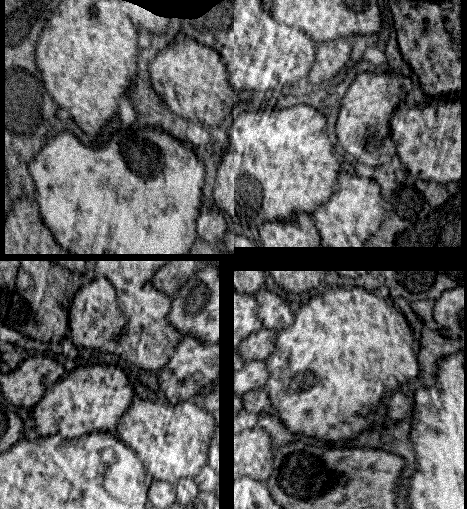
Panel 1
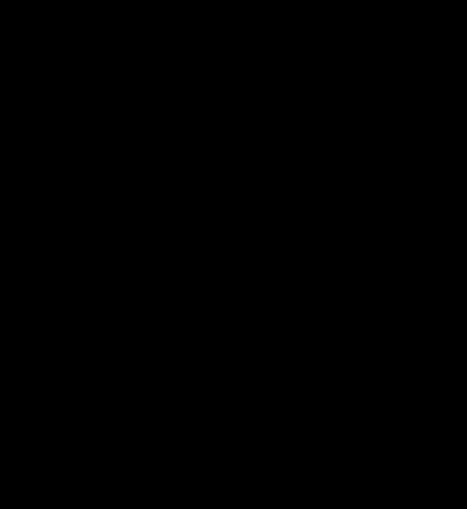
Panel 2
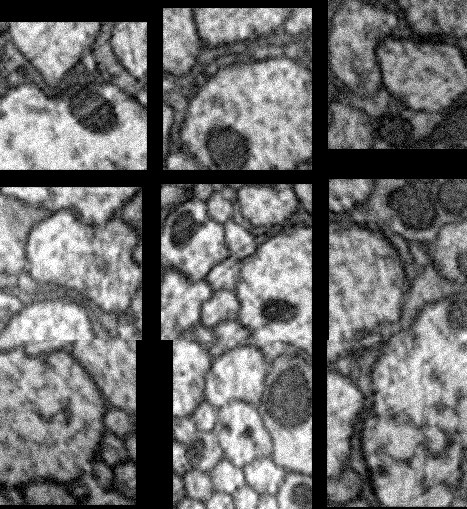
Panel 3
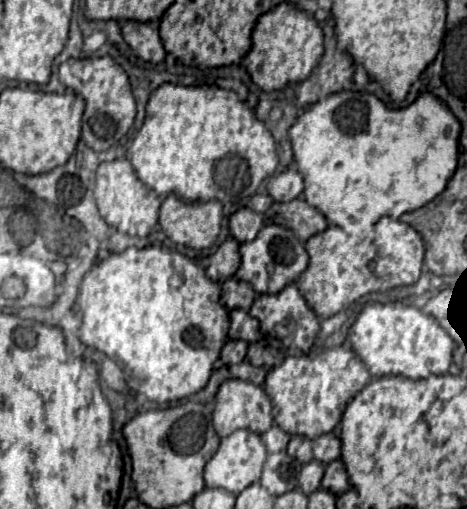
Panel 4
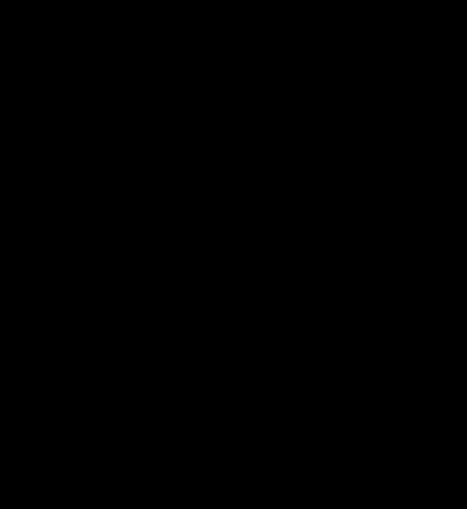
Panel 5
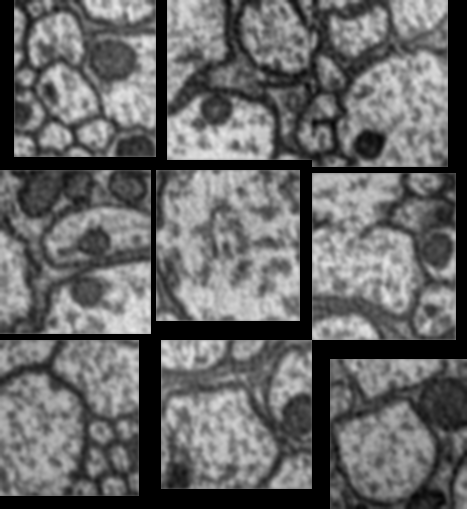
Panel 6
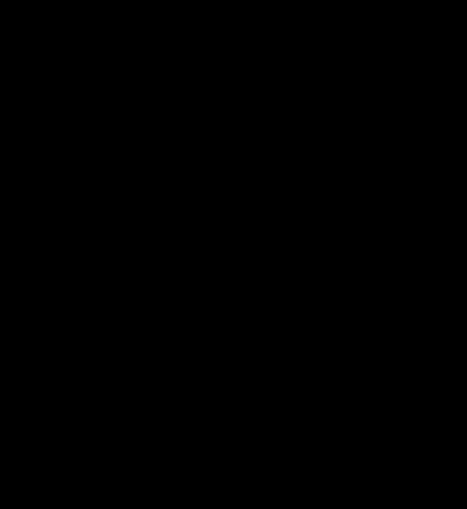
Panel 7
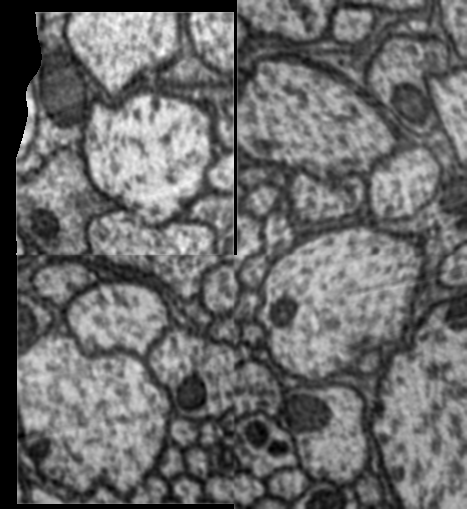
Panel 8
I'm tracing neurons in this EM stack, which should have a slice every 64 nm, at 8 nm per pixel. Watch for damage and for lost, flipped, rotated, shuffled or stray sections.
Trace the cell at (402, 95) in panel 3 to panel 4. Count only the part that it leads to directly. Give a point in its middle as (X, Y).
(30, 133)

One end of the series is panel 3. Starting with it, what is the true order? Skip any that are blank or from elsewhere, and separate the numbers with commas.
3, 1, 4, 6, 8

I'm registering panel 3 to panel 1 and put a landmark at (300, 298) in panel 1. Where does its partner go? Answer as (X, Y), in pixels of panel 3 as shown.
(264, 234)

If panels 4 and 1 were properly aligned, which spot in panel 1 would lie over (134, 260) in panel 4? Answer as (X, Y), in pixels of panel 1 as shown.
(356, 303)

